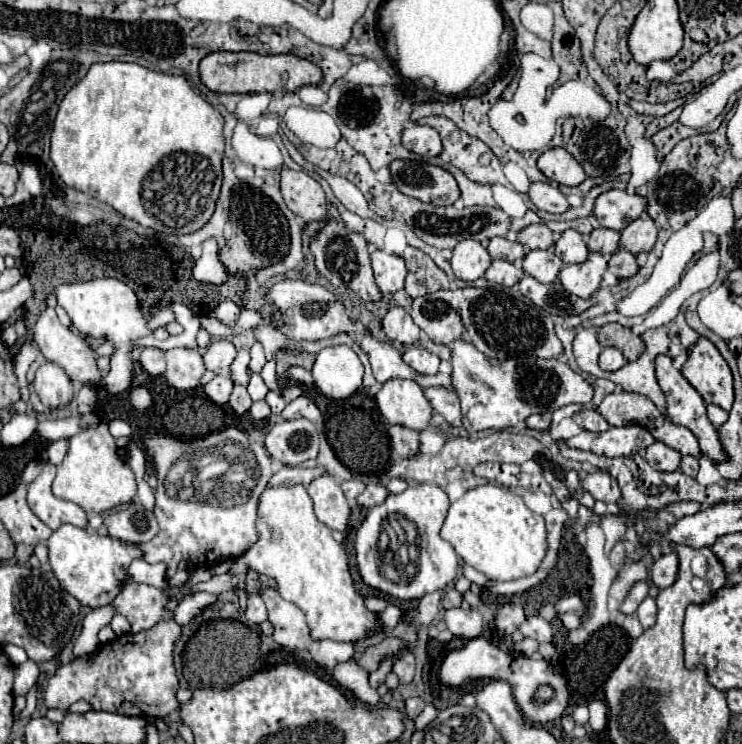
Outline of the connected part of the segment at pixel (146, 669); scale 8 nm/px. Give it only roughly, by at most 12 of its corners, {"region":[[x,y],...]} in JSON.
{"region":[[176,621],[120,635],[48,679],[48,709],[166,717]]}

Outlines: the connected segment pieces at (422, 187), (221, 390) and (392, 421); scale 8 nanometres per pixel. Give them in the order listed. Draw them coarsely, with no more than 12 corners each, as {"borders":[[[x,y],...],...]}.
{"borders":[[[392,161],[404,195],[434,205],[460,197],[456,179],[426,161]],[[216,375],[204,393],[218,405],[228,403],[234,383]],[[386,381],[376,395],[388,425],[424,431],[432,405],[418,383]]]}

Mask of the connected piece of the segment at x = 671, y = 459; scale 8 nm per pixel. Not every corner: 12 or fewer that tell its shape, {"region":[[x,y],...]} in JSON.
{"region":[[664,443],[646,447],[656,471],[676,471],[682,455]]}

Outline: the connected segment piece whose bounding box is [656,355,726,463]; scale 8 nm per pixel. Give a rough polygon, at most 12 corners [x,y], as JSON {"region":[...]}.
{"region":[[668,355],[656,379],[670,421],[696,435],[702,455],[726,459],[706,403]]}

